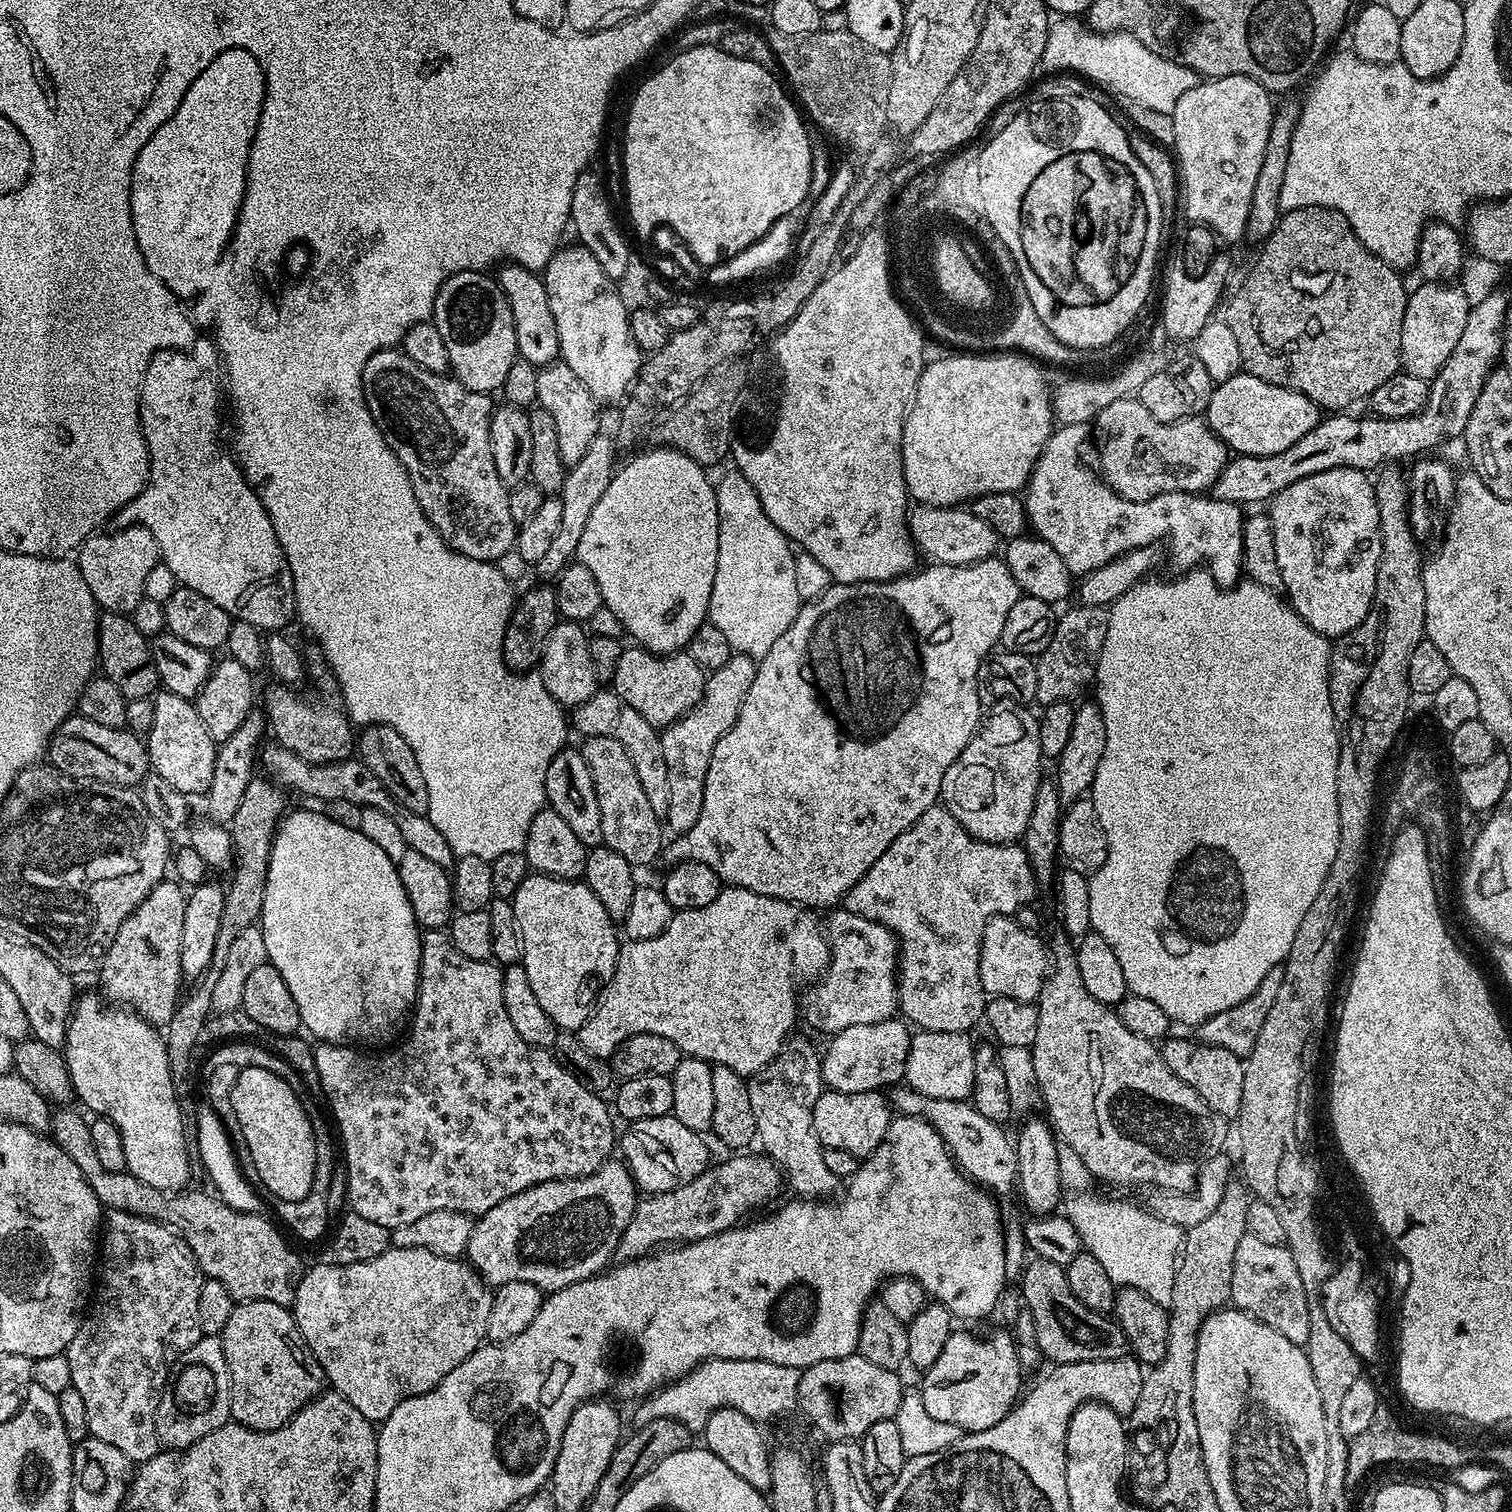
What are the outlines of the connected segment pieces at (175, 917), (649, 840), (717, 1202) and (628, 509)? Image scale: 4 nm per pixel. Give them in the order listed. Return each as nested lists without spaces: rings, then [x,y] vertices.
[[[168,883],[156,884],[148,897],[128,915],[126,922],[122,922],[104,963],[98,969],[100,984],[105,992],[103,995],[113,1005],[127,1006],[153,1026],[166,1026],[171,1022],[182,998],[180,983],[185,979],[180,969],[180,947],[186,892],[179,883]]]
[[[590,736],[583,741],[582,751],[586,758],[586,766],[590,766],[590,774],[594,778],[594,794],[598,798],[598,811],[602,814],[602,838],[604,844],[618,854],[622,854],[622,858],[626,858],[626,862],[630,862],[633,866],[640,864],[648,864],[652,859],[659,857],[662,852],[662,839],[660,840],[660,828],[662,832],[661,817],[654,814],[654,810],[650,810],[650,802],[646,802],[646,794],[642,791],[642,782],[638,782],[638,774],[634,774],[634,762],[630,762],[630,754],[626,754],[626,750],[622,750],[622,746],[618,742],[614,742],[614,738],[609,736]]]
[[[748,1154],[729,1155],[732,1157],[722,1161],[717,1168],[705,1168],[698,1178],[674,1190],[645,1195],[637,1203],[630,1218],[630,1226],[622,1230],[615,1259],[620,1262],[637,1260],[653,1250],[660,1250],[677,1242],[701,1240],[724,1232],[727,1228],[737,1227],[745,1219],[743,1216],[747,1212],[752,1212],[755,1208],[762,1207],[767,1200],[774,1199],[780,1192],[780,1184],[782,1188],[780,1165],[764,1154],[744,1155]]]
[[[652,446],[628,465],[617,467],[606,494],[590,513],[576,560],[598,581],[603,607],[614,610],[625,633],[649,652],[671,654],[687,649],[690,638],[708,620],[710,594],[718,566],[718,502],[713,481],[705,469],[673,448]]]

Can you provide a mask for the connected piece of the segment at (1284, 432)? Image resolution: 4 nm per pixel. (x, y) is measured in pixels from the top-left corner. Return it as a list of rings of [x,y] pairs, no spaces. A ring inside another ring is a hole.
[[[1241,370],[1234,378],[1215,385],[1208,403],[1206,419],[1210,430],[1233,453],[1241,456],[1269,456],[1290,450],[1298,438],[1310,434],[1322,419],[1321,409],[1306,394],[1295,392]]]

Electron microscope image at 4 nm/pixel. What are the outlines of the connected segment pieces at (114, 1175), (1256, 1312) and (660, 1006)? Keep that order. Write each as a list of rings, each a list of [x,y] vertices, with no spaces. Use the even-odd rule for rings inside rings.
[[[60,1106],[52,1113],[52,1126],[50,1139],[60,1147],[82,1170],[82,1178],[90,1182],[90,1190],[98,1198],[98,1202],[105,1208],[114,1212],[129,1212],[135,1216],[149,1216],[160,1224],[166,1224],[174,1232],[179,1232],[180,1237],[190,1246],[194,1258],[198,1262],[201,1273],[207,1279],[222,1282],[226,1290],[230,1290],[233,1301],[265,1300],[266,1302],[278,1302],[285,1306],[291,1305],[296,1299],[296,1287],[300,1285],[300,1277],[304,1275],[305,1265],[300,1265],[300,1256],[280,1237],[281,1229],[271,1219],[267,1220],[264,1214],[244,1213],[232,1209],[227,1202],[216,1194],[207,1196],[204,1192],[188,1192],[180,1190],[175,1194],[169,1194],[142,1182],[142,1178],[133,1176],[131,1172],[107,1172],[102,1170],[102,1161],[94,1150],[94,1138],[90,1138],[91,1123],[86,1119],[83,1111],[75,1112],[75,1107]]]
[[[1245,1234],[1240,1239],[1238,1250],[1234,1253],[1231,1303],[1247,1316],[1252,1316],[1266,1326],[1278,1330],[1282,1338],[1290,1338],[1290,1342],[1301,1346],[1307,1345],[1310,1338],[1310,1310],[1306,1302],[1306,1290],[1302,1286],[1302,1278],[1298,1278],[1298,1266],[1294,1266],[1294,1258],[1287,1244],[1274,1245],[1262,1242],[1261,1239],[1249,1234]]]
[[[731,886],[721,887],[718,898],[710,902],[710,906],[698,906],[698,910],[676,910],[673,911],[670,922],[658,938],[646,938],[645,940],[628,940],[621,943],[620,953],[616,959],[616,969],[610,978],[610,982],[600,994],[595,1008],[588,1015],[588,1020],[578,1029],[578,1035],[582,1046],[590,1050],[598,1058],[608,1060],[618,1050],[622,1042],[629,1040],[634,1034],[662,1034],[662,1038],[670,1038],[674,1046],[684,1056],[693,1056],[704,1060],[707,1064],[730,1066],[739,1076],[751,1078],[757,1072],[764,1071],[776,1056],[785,1048],[785,1041],[793,1035],[796,1020],[798,1024],[798,991],[799,984],[807,985],[816,982],[823,977],[828,968],[830,949],[825,929],[815,911],[809,910],[801,905],[792,904],[788,900],[770,898],[766,894],[754,894],[754,890],[745,888],[733,888]]]

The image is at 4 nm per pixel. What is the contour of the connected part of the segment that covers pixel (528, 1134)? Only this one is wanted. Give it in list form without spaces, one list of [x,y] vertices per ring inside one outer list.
[[[428,930],[420,937],[420,990],[416,994],[416,1003],[414,1011],[410,1016],[410,1025],[412,1029],[408,1032],[408,1037],[400,1044],[397,1052],[384,1052],[381,1056],[367,1056],[367,1051],[357,1050],[352,1046],[343,1044],[326,1044],[317,1043],[314,1048],[314,1062],[318,1066],[318,1078],[320,1079],[320,1092],[322,1096],[328,1099],[328,1108],[332,1111],[331,1119],[336,1119],[335,1127],[338,1129],[338,1140],[344,1143],[344,1156],[342,1152],[342,1160],[348,1163],[348,1200],[351,1211],[362,1214],[362,1218],[370,1218],[370,1222],[378,1222],[378,1226],[386,1226],[389,1230],[398,1227],[404,1227],[407,1223],[415,1222],[418,1218],[425,1217],[434,1211],[448,1210],[467,1213],[472,1218],[479,1218],[488,1212],[494,1206],[498,1206],[498,1202],[502,1202],[506,1198],[510,1198],[514,1194],[522,1194],[527,1188],[533,1188],[535,1184],[542,1182],[550,1182],[551,1180],[567,1180],[570,1176],[588,1176],[592,1172],[597,1172],[604,1165],[605,1160],[609,1159],[614,1152],[614,1132],[612,1136],[612,1120],[613,1113],[604,1105],[605,1097],[603,1095],[586,1090],[586,1086],[582,1086],[582,1082],[578,1082],[578,1078],[574,1078],[574,1074],[566,1071],[551,1051],[546,1048],[535,1048],[526,1042],[522,1042],[522,1038],[518,1038],[518,1030],[514,1030],[513,1024],[510,1023],[510,1017],[506,1014],[506,1002],[502,1002],[502,982],[504,981],[504,973],[495,963],[486,960],[475,960],[474,958],[466,958],[466,954],[462,954],[462,950],[458,950],[454,946],[451,936],[444,930]]]

